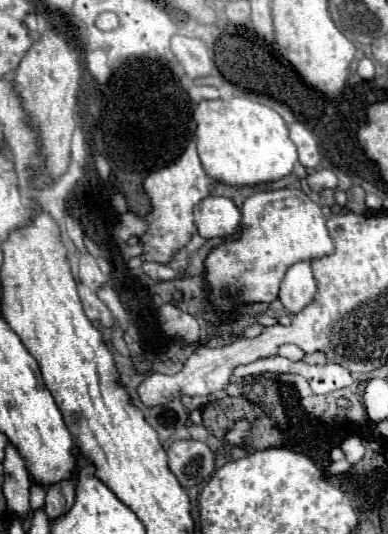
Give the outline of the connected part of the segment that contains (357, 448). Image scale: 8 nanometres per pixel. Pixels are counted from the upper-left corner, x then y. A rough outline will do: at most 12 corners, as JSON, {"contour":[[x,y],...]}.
{"contour":[[347,437],[341,451],[349,463],[363,459],[363,445],[357,437]]}

